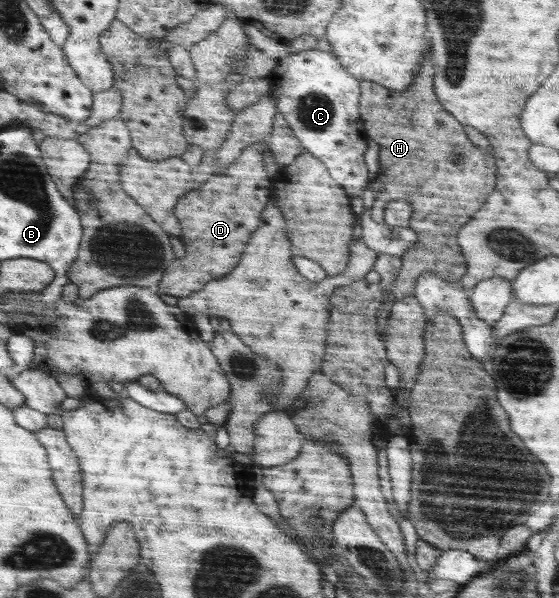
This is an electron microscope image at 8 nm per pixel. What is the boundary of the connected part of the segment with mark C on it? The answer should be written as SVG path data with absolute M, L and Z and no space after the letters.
M304 50L279 59L279 64L268 75L270 96L277 111L285 118L307 155L313 155L324 163L332 179L344 188L350 200L354 195L362 197L370 182L364 152L368 134L359 112L361 80L352 77L330 51Z

